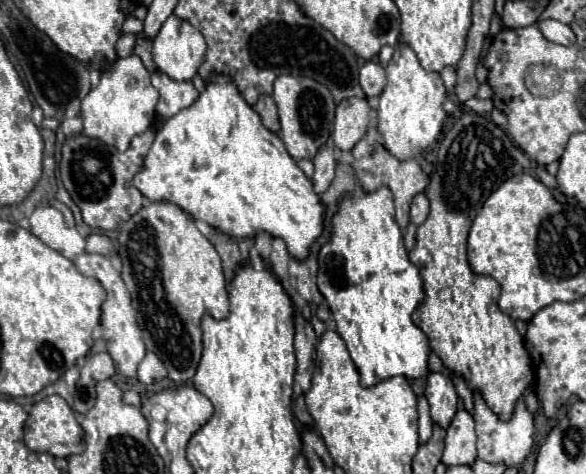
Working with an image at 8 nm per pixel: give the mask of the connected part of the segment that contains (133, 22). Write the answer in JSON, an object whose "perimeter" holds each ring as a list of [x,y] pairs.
{"perimeter":[[[128,17],[122,25],[122,33],[142,33],[144,31],[144,21],[138,17]]]}

